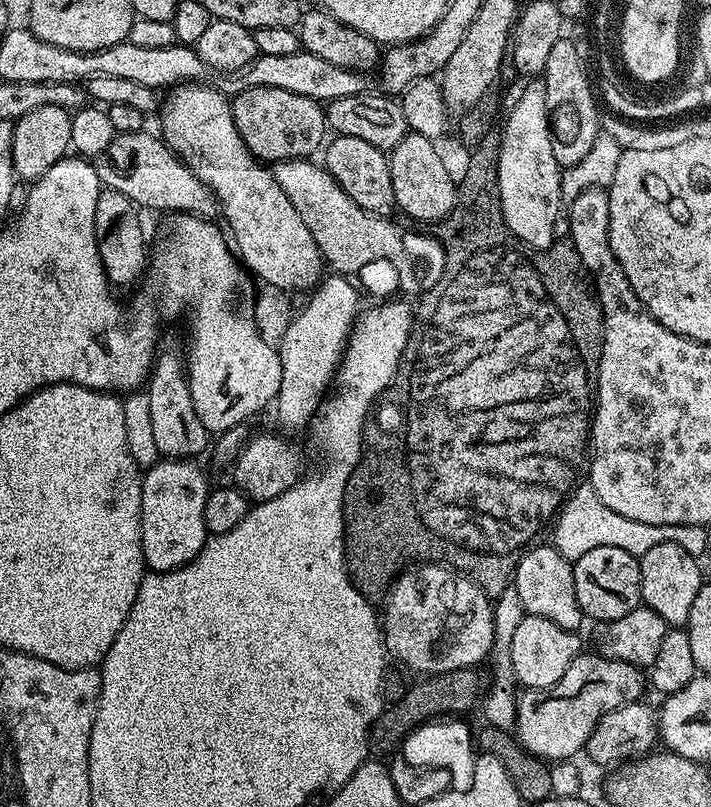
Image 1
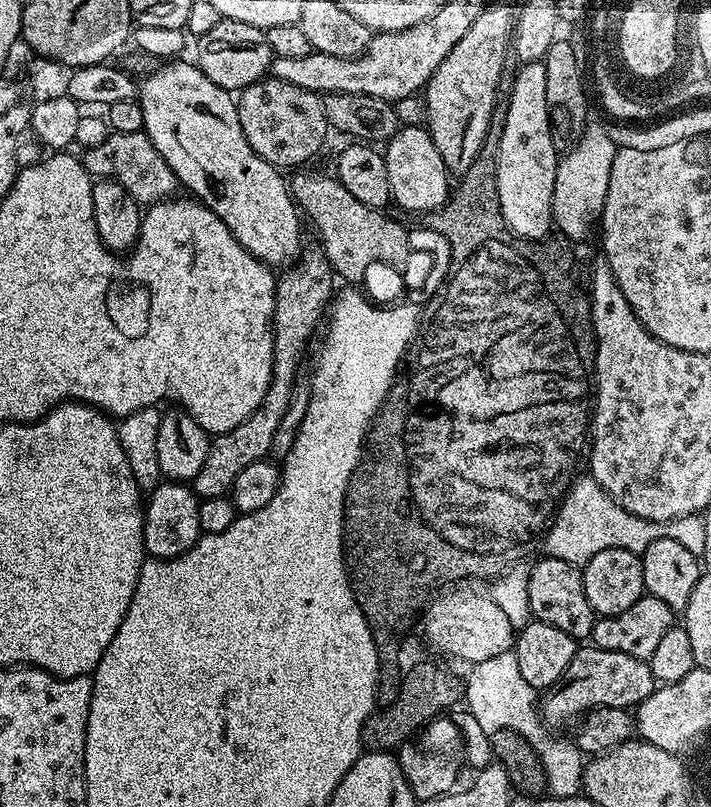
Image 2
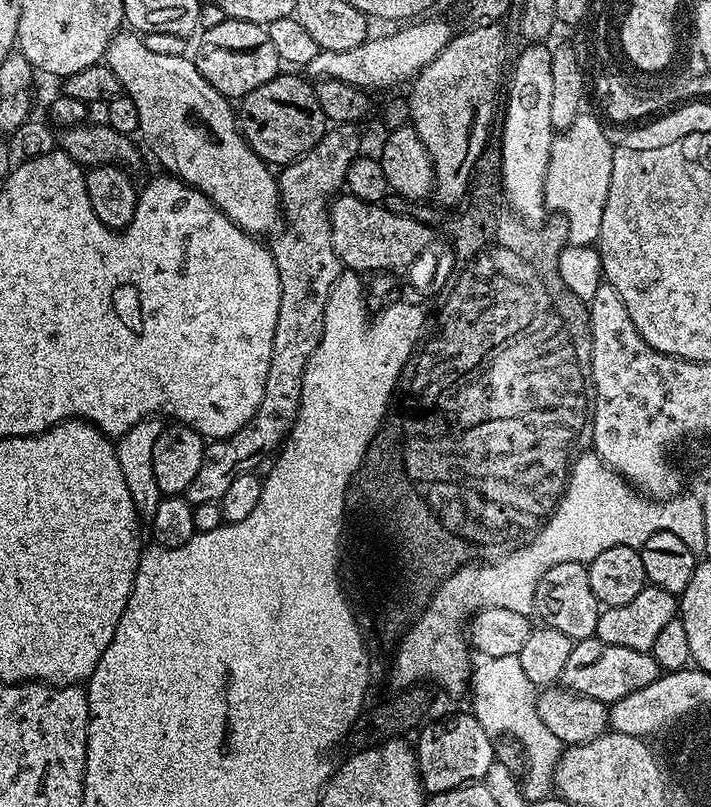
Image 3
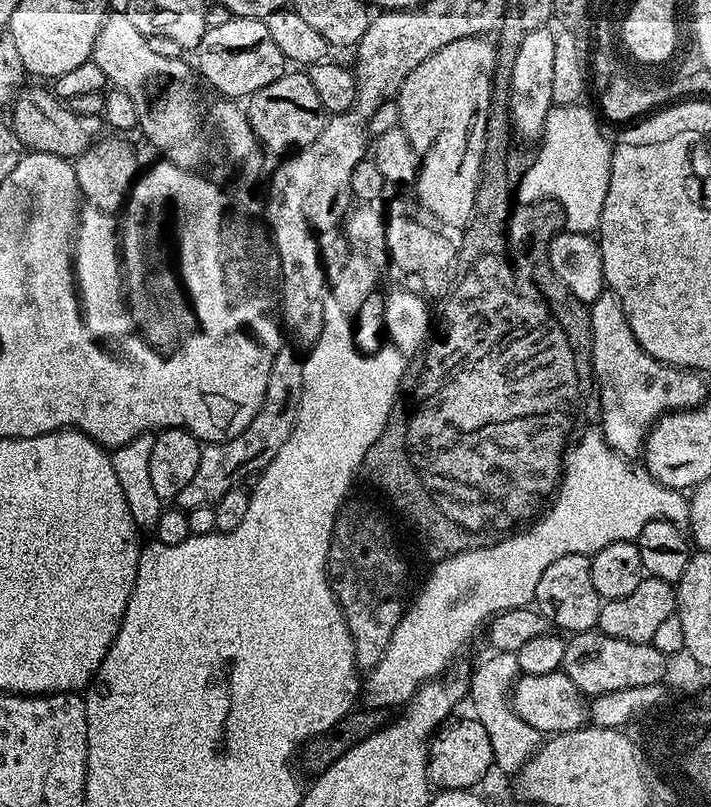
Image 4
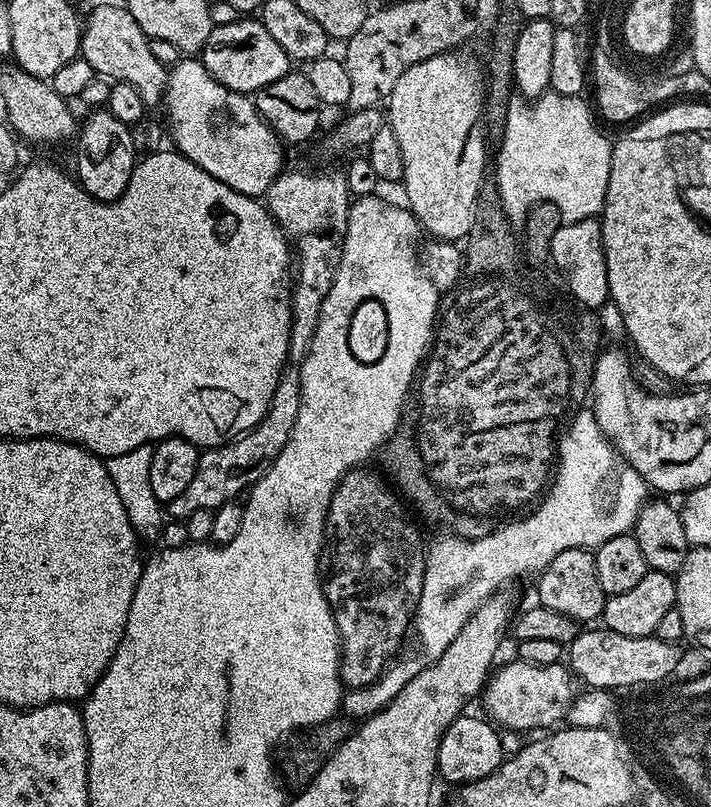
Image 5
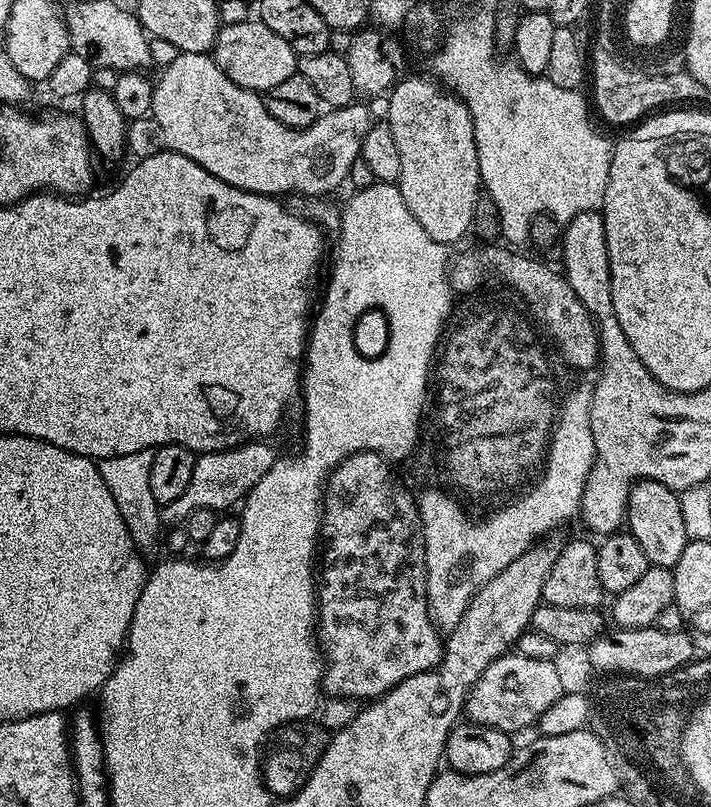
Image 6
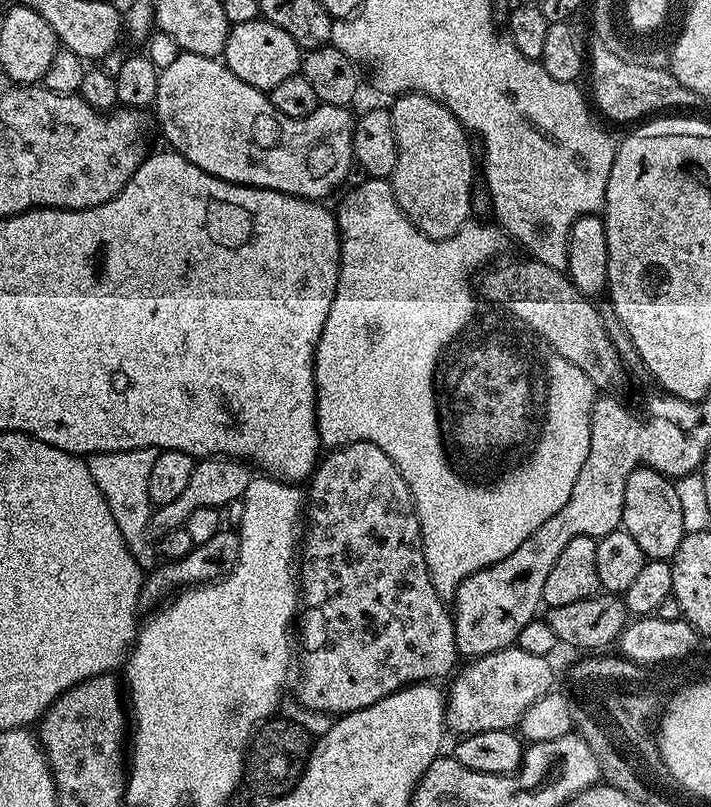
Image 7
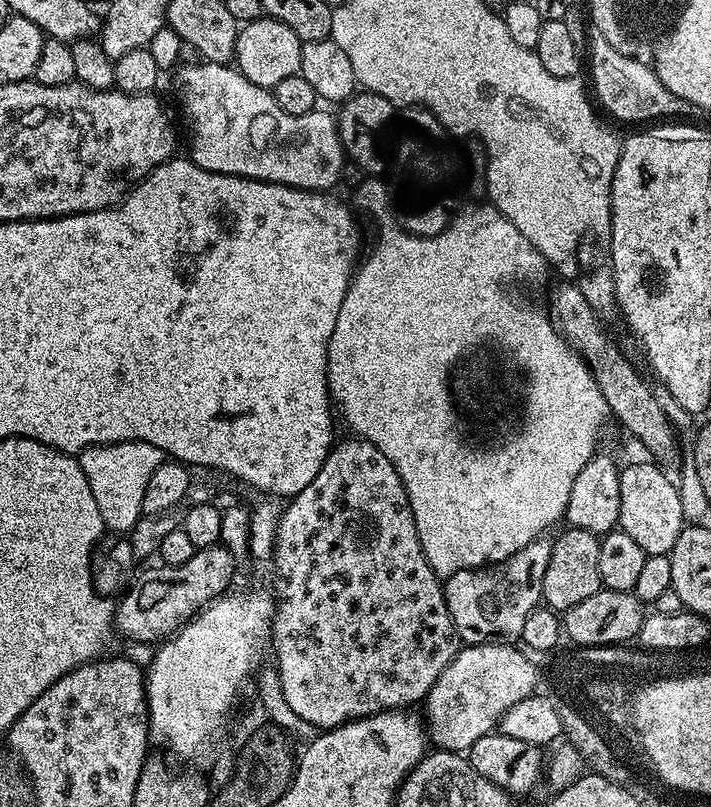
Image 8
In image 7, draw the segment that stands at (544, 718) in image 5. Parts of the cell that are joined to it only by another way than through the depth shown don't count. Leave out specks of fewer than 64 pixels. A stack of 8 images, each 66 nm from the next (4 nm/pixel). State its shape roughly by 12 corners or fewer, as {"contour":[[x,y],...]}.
{"contour":[[475,657],[446,692],[461,737],[512,730],[553,687],[549,657]]}

